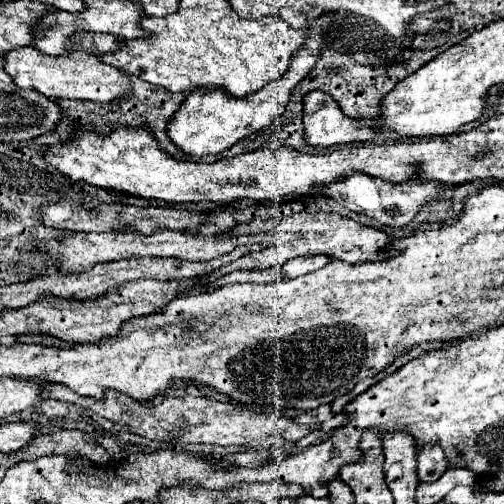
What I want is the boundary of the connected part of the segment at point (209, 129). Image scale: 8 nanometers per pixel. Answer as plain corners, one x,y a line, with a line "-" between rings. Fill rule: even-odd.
328,17
310,21
308,41
304,45
304,51
300,51
300,55
296,55
290,61
288,73
284,73
284,77
278,77
276,81
270,81
260,91
250,93
248,97
228,97
224,89
198,89
196,93
190,93
184,105
180,107
180,111
170,119
168,135
172,143
188,155
196,155
196,157
218,155
230,149
234,143
242,141
244,137
270,125
278,115
286,111
292,89
314,69
316,59
320,59
322,47
326,43
324,33
328,33

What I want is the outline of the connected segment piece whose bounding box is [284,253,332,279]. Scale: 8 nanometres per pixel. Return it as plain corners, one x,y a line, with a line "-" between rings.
322,253
316,257
296,257
296,259
290,259
284,265
284,269
286,269
286,275
290,279
294,279
294,277
300,277
300,275
306,275
306,273
312,273
312,271
324,267
330,261
332,259
328,255
322,255

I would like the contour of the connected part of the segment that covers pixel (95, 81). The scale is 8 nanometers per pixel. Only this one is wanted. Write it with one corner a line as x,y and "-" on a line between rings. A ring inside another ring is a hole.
80,31
68,37
66,55
58,55
58,57
42,55
40,51
28,45
28,47
12,49
12,53
6,53
2,57
4,57
4,69
12,77
18,89
34,89
50,99
88,99
96,103
106,103
112,99
128,97
128,89
130,89
128,77
122,71
102,63
94,55
94,51
112,53
114,49
118,49
118,45
120,41
112,35

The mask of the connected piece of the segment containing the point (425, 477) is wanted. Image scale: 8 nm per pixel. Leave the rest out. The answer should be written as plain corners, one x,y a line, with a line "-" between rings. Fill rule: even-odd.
420,445
416,447
416,461
418,461
418,479
424,483
432,483
442,477
448,469
448,459
440,445

